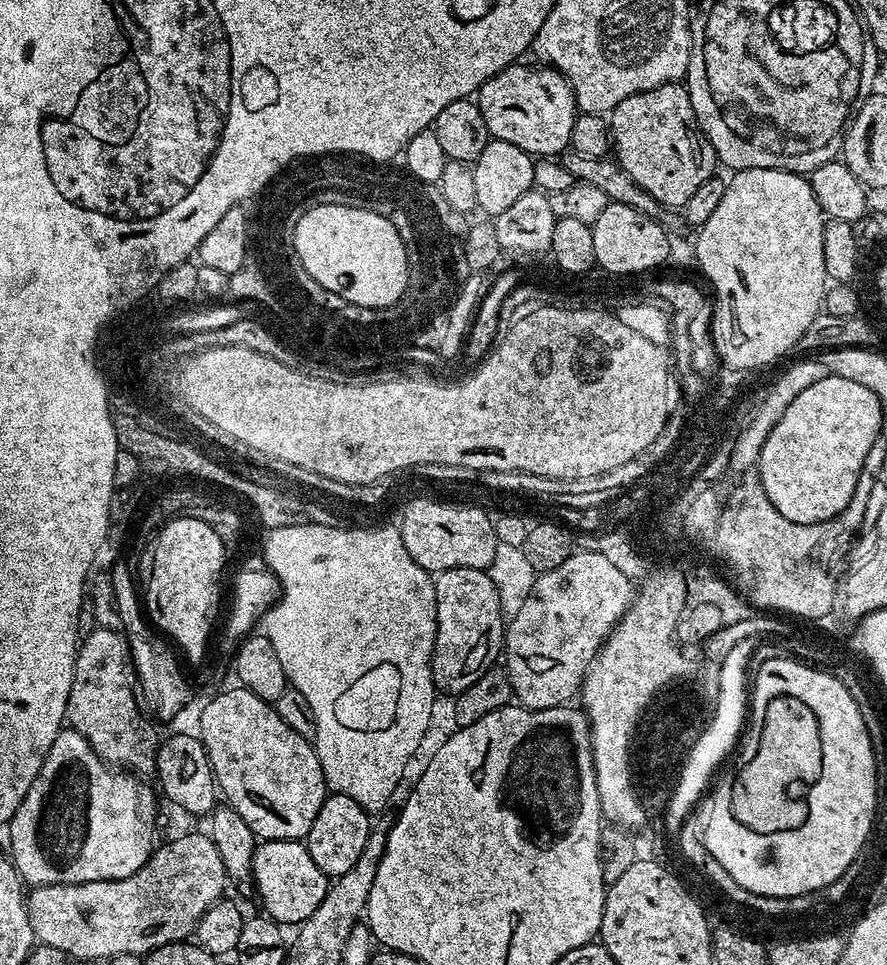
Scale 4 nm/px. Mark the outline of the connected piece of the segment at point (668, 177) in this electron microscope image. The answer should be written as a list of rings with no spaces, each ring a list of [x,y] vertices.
[[[680,82],[660,84],[657,88],[639,92],[618,102],[618,106],[610,113],[610,140],[614,145],[616,163],[637,186],[652,195],[665,209],[683,209],[690,194],[694,194],[694,190],[698,190],[702,182],[709,180],[718,168],[716,151],[705,138],[704,131],[700,129],[700,124],[696,121],[694,114],[694,106],[690,102],[688,89]]]

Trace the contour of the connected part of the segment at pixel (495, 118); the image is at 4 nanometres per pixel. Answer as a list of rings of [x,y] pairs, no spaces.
[[[517,62],[510,68],[504,68],[478,89],[478,103],[491,139],[510,142],[533,158],[556,158],[571,145],[578,109],[568,79],[551,66],[543,67],[527,68],[524,62]]]

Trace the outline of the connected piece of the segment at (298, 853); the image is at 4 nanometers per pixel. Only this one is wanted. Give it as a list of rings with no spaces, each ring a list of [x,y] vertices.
[[[260,840],[253,854],[252,879],[255,881],[255,895],[263,911],[281,926],[299,926],[306,918],[310,918],[310,914],[318,910],[318,902],[322,902],[330,883],[329,877],[318,870],[318,866],[314,866],[314,858],[310,858],[307,843],[299,840]]]

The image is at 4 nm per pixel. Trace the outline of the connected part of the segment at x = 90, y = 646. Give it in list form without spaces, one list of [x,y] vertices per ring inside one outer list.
[[[96,628],[94,634],[79,641],[67,723],[74,731],[81,732],[109,765],[127,766],[132,770],[151,769],[154,764],[154,740],[152,744],[152,732],[144,725],[144,716],[140,713],[137,684],[132,651],[123,631]]]

